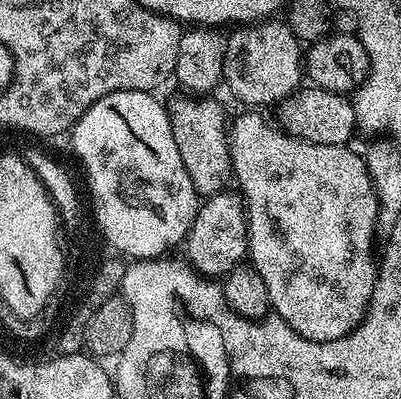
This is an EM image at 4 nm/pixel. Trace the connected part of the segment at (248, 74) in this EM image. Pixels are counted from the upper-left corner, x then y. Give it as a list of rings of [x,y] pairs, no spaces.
[[[268,18],[250,26],[239,26],[227,36],[223,79],[243,106],[275,104],[296,95],[305,76],[305,48],[291,27],[279,18]]]

